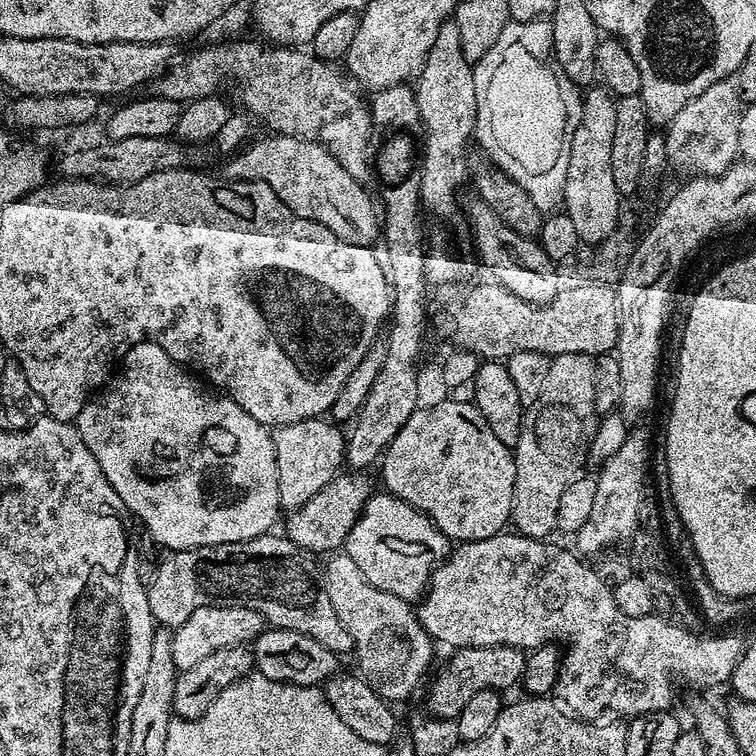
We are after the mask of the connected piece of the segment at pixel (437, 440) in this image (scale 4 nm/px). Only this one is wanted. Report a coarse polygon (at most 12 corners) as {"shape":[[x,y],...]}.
{"shape":[[464,400],[417,407],[379,465],[452,542],[505,531],[513,449]]}

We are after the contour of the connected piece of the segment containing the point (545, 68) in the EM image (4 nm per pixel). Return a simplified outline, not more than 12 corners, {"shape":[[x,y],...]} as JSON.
{"shape":[[547,19],[475,61],[475,143],[534,206],[563,205],[580,104]]}

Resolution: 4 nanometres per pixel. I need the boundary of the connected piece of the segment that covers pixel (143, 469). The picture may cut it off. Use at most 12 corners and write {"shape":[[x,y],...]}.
{"shape":[[143,340],[74,423],[147,535],[282,516],[269,425]]}

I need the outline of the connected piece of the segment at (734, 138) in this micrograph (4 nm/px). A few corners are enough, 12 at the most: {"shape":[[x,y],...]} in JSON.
{"shape":[[735,79],[706,86],[666,126],[669,165],[721,176],[740,156]]}

